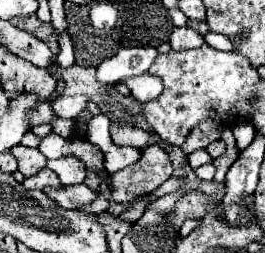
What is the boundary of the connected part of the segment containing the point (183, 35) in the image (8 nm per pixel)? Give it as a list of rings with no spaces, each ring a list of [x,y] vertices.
[[[183,26],[183,28],[173,28],[173,42],[169,42],[173,50],[189,50],[189,48],[199,48],[203,46],[203,36],[191,28],[191,26]]]

